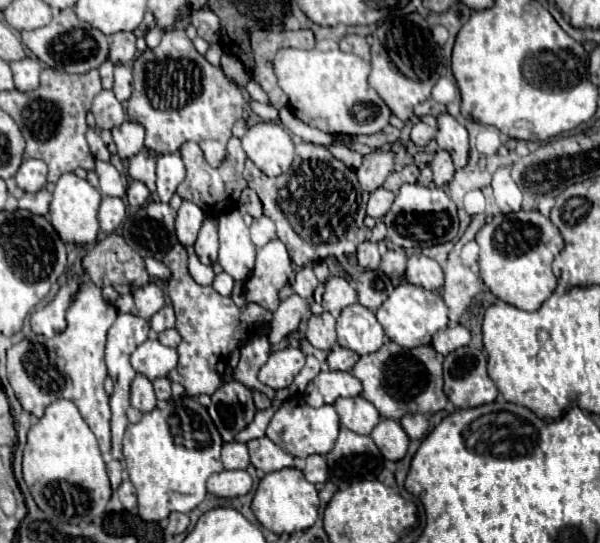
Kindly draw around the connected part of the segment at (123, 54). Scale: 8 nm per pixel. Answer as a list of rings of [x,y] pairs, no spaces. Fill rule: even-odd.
[[[117,32],[111,36],[111,50],[109,50],[109,60],[113,64],[121,62],[129,62],[133,60],[137,54],[137,48],[135,48],[135,34],[133,32]]]

